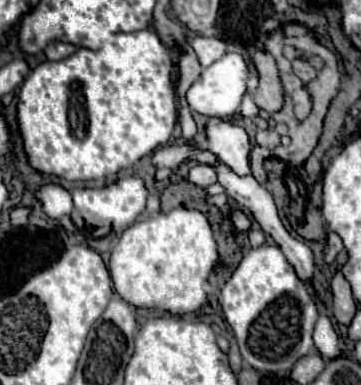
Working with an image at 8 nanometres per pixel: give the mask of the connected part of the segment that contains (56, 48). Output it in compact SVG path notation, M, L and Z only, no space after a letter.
M52 42L52 44L46 46L44 52L46 52L48 60L62 60L62 58L74 54L76 52L76 46L74 44L68 44L68 42Z

